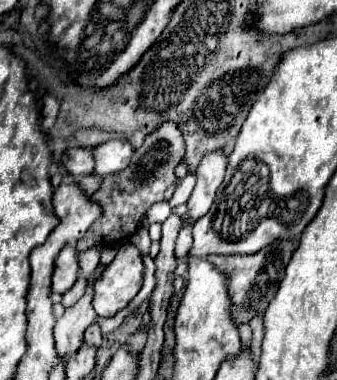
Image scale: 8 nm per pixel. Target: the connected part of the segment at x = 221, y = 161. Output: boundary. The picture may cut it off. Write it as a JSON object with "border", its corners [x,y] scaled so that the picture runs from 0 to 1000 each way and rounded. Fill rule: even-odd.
{"border":[[[635,395],[629,405],[611,405],[593,426],[593,437],[582,442],[582,495],[558,526],[558,563],[540,568],[540,584],[570,579],[582,584],[588,574],[599,574],[641,516],[641,500],[659,484],[665,453],[677,437],[677,405],[665,395]]]}

